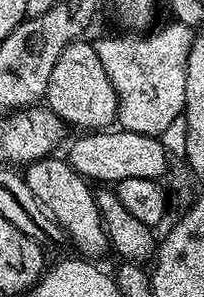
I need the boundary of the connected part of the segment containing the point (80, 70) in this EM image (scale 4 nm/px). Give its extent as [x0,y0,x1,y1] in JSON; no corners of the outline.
[44,38,118,130]

